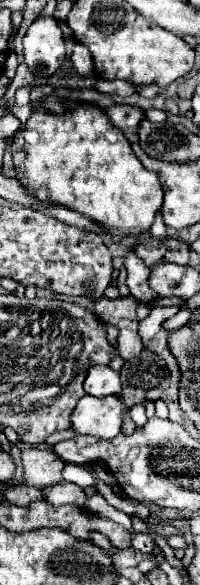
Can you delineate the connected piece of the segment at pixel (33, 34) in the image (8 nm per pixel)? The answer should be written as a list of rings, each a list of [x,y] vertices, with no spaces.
[[[40,16],[24,36],[24,60],[34,76],[52,76],[64,62],[62,30],[52,16]]]

